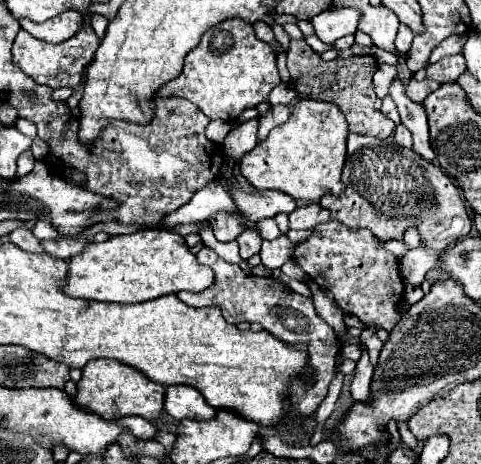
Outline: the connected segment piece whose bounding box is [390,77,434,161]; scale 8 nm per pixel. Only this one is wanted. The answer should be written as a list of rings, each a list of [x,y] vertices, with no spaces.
[[[396,77],[390,85],[390,97],[398,107],[400,119],[402,123],[410,129],[414,145],[412,149],[422,155],[428,161],[434,161],[434,151],[430,147],[430,139],[428,139],[428,121],[426,121],[426,111],[420,103],[414,103],[406,97],[404,93],[404,83],[400,77]]]

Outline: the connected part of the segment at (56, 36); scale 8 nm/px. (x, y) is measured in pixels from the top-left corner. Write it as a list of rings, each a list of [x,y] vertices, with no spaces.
[[[64,11],[62,15],[56,15],[46,23],[32,23],[28,19],[22,19],[20,25],[38,39],[44,39],[48,43],[62,43],[64,39],[76,35],[78,29],[82,29],[84,19],[82,15],[78,15],[78,11]]]

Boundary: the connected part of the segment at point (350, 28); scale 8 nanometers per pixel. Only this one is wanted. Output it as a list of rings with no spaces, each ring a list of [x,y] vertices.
[[[326,9],[324,13],[310,19],[314,31],[322,43],[334,43],[336,39],[356,33],[360,13],[356,9]]]

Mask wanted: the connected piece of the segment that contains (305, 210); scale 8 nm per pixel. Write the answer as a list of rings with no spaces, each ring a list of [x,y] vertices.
[[[318,203],[298,207],[290,213],[290,229],[314,229],[326,221],[330,221],[330,211],[322,209]]]

